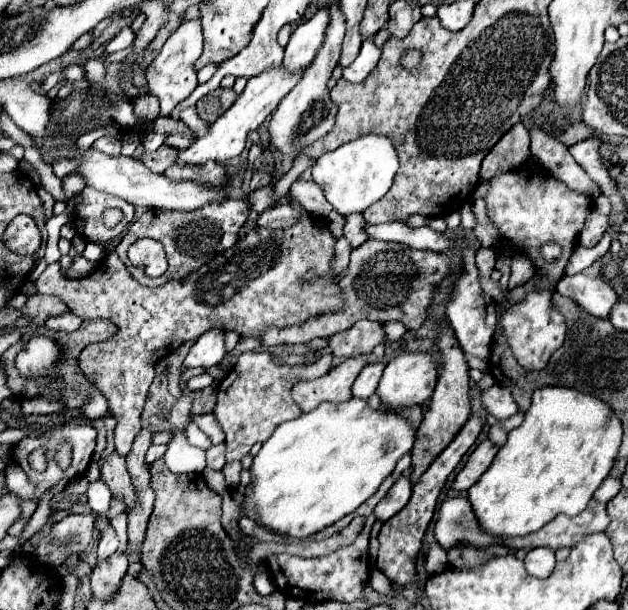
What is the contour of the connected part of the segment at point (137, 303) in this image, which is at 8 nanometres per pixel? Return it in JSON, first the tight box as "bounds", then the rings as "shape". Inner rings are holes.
{"bounds":[36,209,342,455],"shape":[[[302,209],[302,217],[298,225],[290,229],[264,229],[258,227],[246,233],[232,249],[214,257],[208,265],[200,267],[198,271],[190,273],[182,281],[170,281],[162,287],[144,287],[140,285],[126,269],[126,265],[118,259],[112,251],[108,257],[98,265],[98,269],[82,279],[68,279],[60,273],[58,263],[46,267],[46,271],[38,277],[36,287],[42,295],[54,295],[62,299],[68,309],[82,317],[82,319],[110,319],[118,325],[118,333],[108,341],[90,344],[80,353],[80,369],[102,389],[106,399],[110,401],[110,411],[116,417],[118,425],[116,433],[116,453],[128,455],[134,437],[140,433],[140,415],[144,409],[144,401],[148,395],[148,387],[154,379],[154,365],[164,357],[162,351],[168,355],[170,351],[178,349],[184,341],[198,339],[208,329],[224,329],[236,331],[240,337],[260,337],[268,327],[290,327],[304,323],[310,317],[334,311],[342,305],[340,287],[332,277],[328,277],[334,259],[334,237],[326,227],[324,219],[316,219]],[[308,271],[316,271],[320,275],[318,281],[304,285],[300,277]]]}

